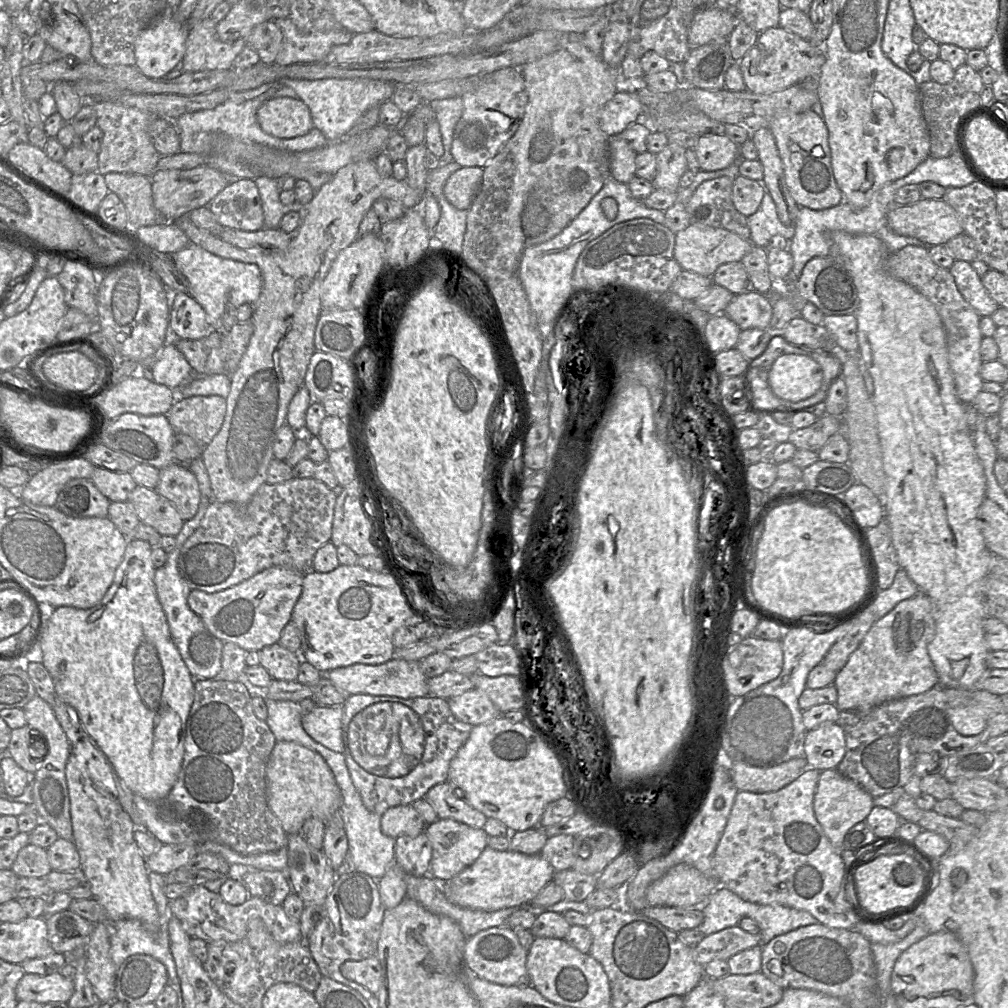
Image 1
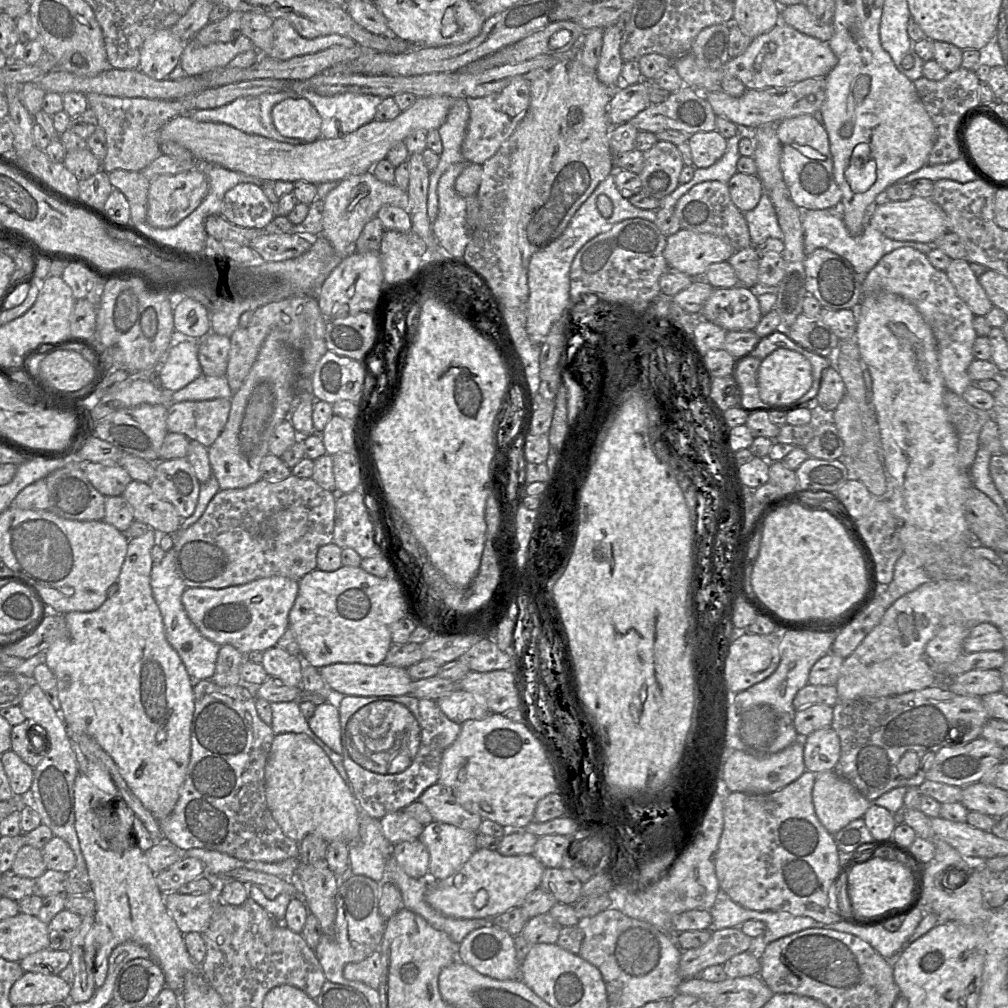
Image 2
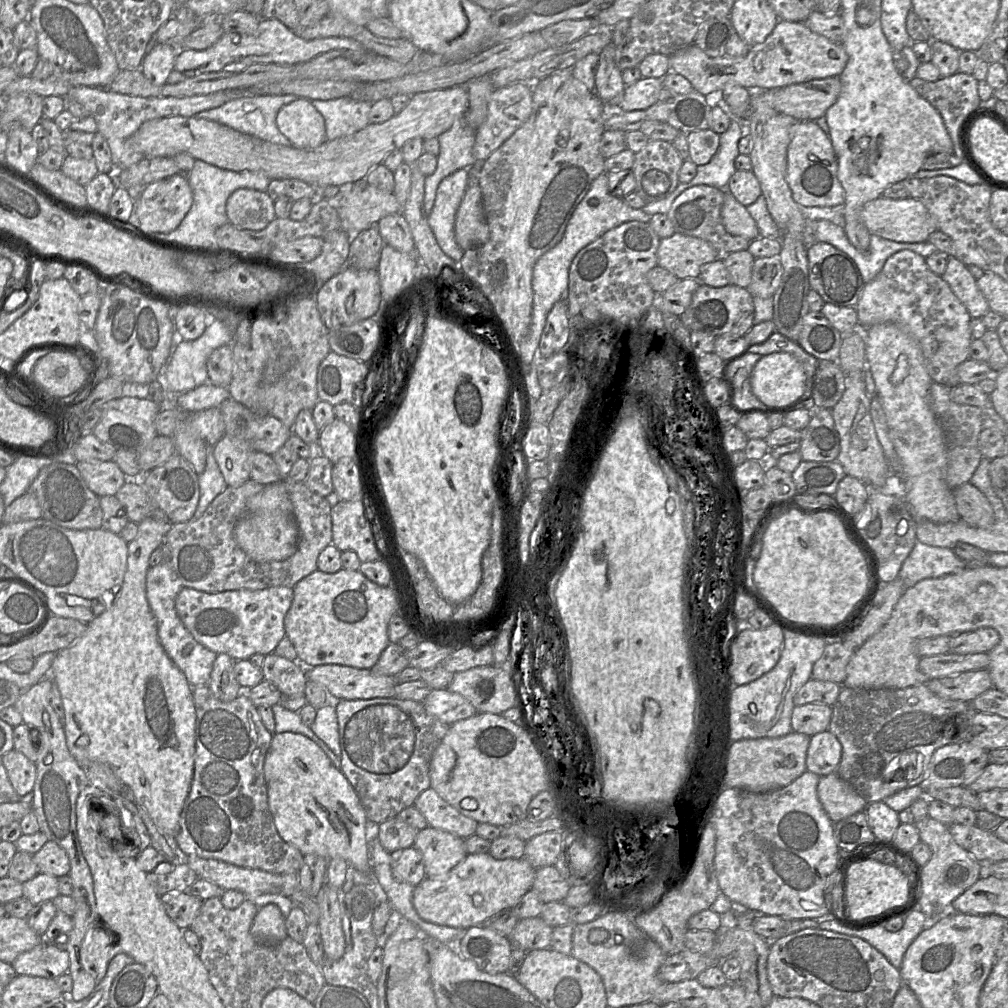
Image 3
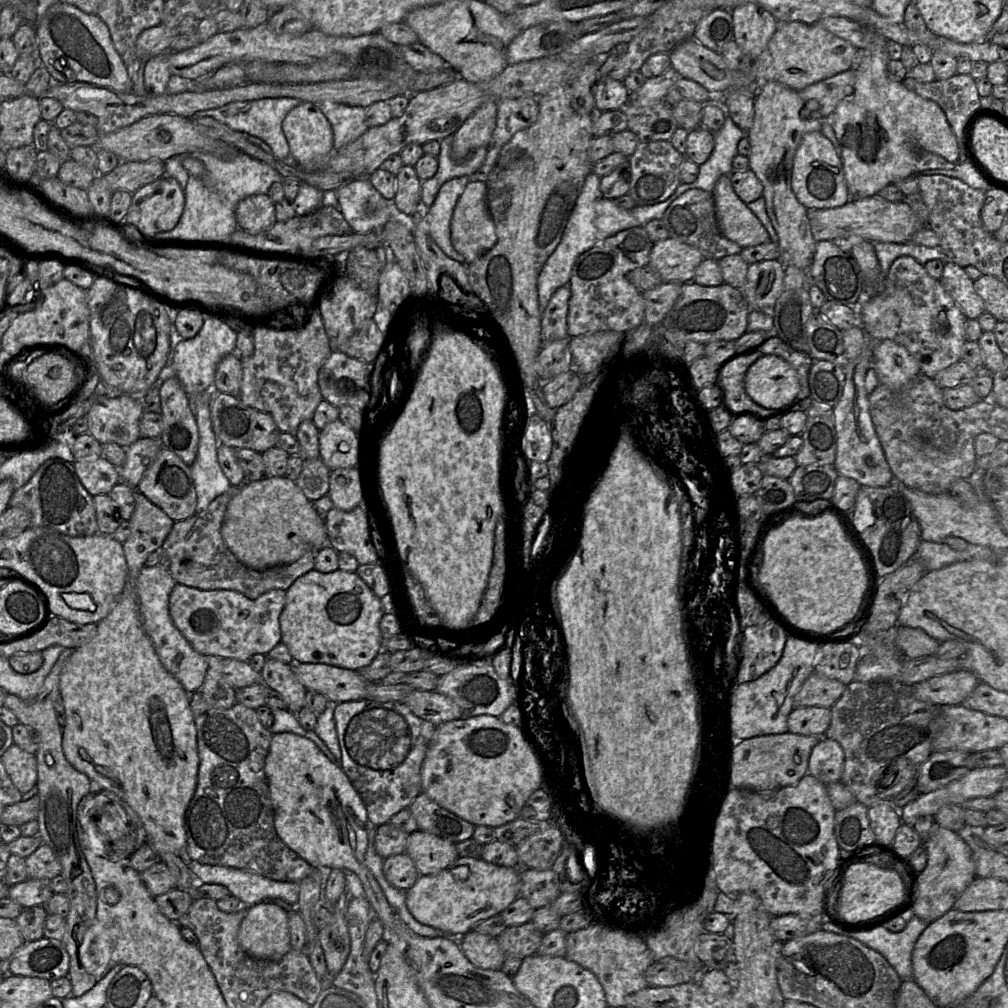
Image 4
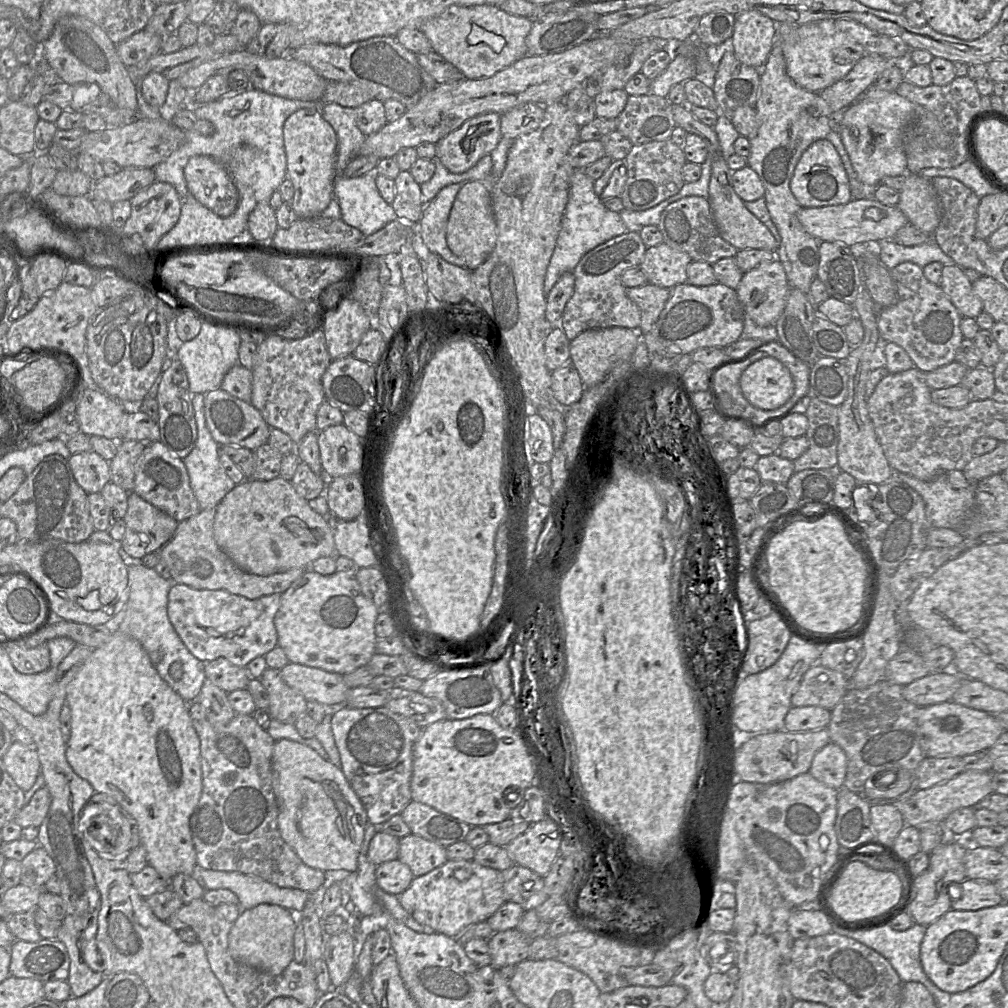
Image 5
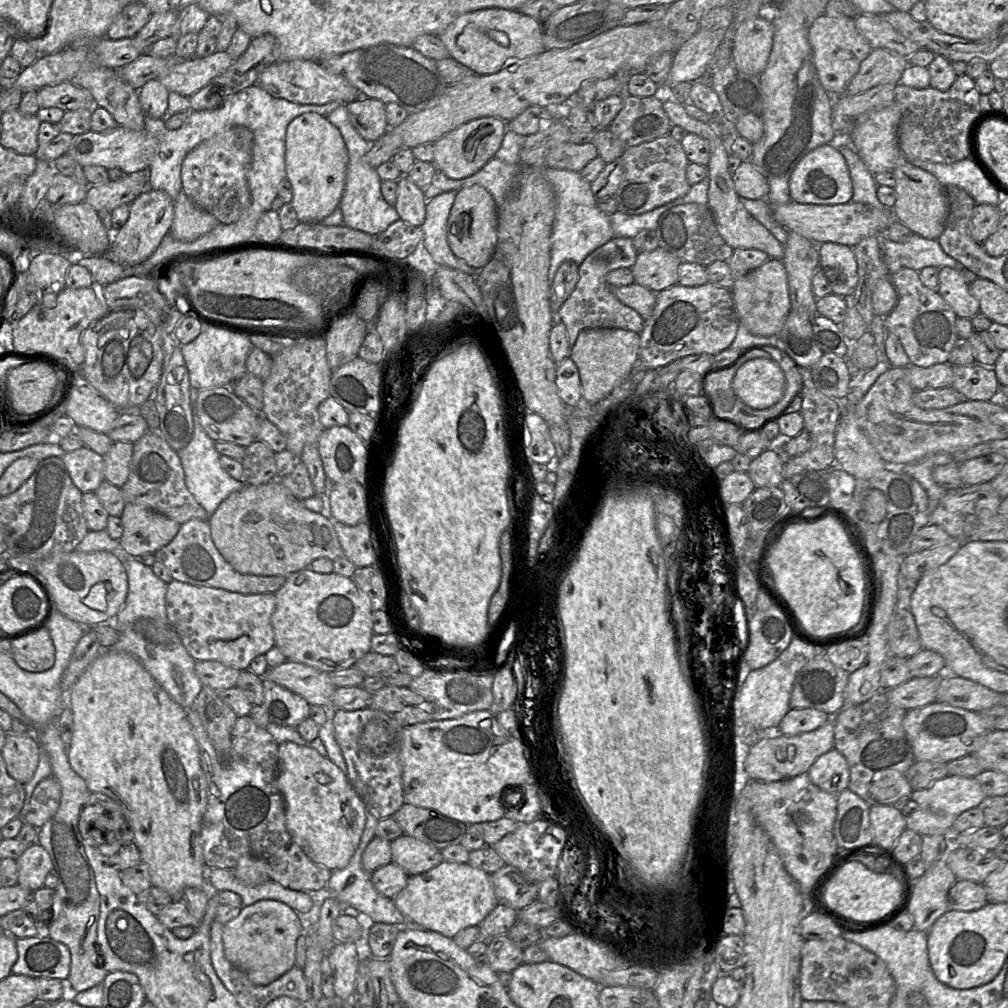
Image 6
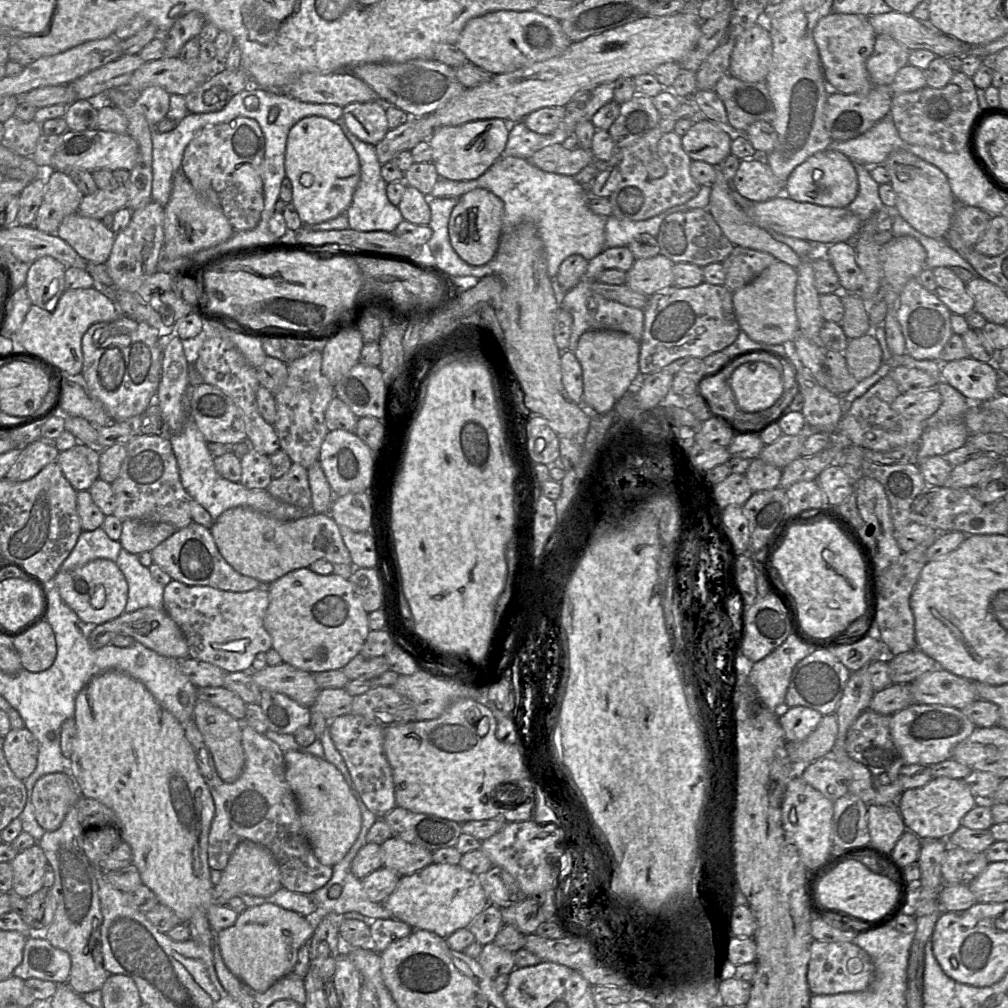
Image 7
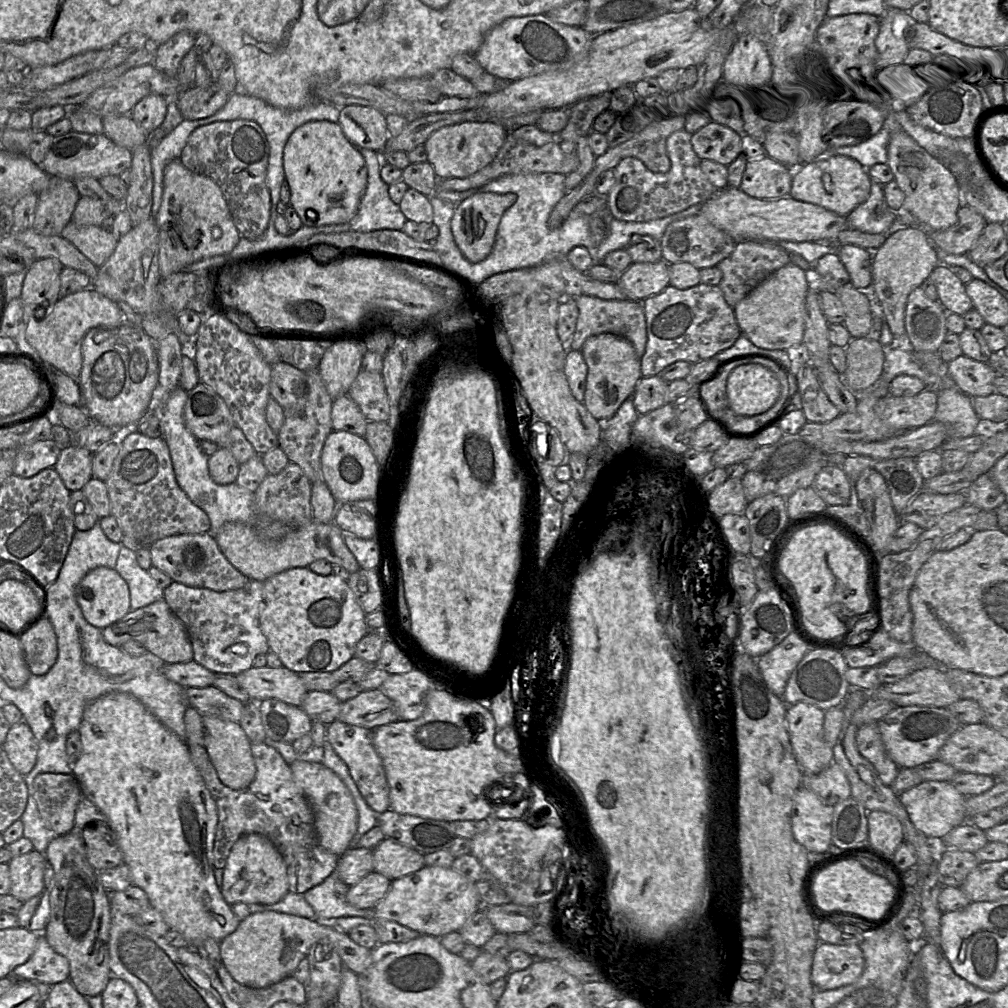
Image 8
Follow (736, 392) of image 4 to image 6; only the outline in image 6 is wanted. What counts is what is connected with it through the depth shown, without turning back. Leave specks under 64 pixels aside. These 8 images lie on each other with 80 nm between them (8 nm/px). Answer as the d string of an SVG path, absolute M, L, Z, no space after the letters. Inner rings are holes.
M753 351L743 356L733 367L712 373L705 381L705 390L710 395L717 415L733 418L745 427L757 428L766 421L776 417L784 408L784 396L780 402L771 408L756 410L747 406L737 396L733 388L733 380L737 371L747 362L754 360L769 360L773 357L766 351Z

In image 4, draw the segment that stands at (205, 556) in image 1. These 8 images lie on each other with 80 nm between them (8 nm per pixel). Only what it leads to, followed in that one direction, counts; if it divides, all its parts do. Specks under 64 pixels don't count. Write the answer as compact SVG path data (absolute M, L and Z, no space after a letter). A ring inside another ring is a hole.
M230 486L216 497L204 511L176 521L160 550L170 559L169 572L176 584L182 584L201 590L233 590L250 600L274 589L285 590L300 576L314 570L317 552L307 552L297 561L265 570L251 569L242 564L227 548L221 536L221 526L228 503L238 492L240 486Z

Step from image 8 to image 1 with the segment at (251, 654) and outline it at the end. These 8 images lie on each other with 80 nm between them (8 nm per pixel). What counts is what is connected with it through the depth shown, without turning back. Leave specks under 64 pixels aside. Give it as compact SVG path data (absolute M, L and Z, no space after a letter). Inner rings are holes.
M274 566L218 592L193 589L187 602L214 636L223 642L233 642L247 652L260 651L278 643L282 630L291 621L293 609L302 593L304 574Z

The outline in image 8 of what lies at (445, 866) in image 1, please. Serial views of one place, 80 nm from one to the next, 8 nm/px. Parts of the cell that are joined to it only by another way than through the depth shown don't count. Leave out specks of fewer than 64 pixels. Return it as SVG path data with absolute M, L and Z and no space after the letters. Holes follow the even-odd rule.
M389 838L382 840L372 852L374 872L390 881L413 874L425 866L421 853Z

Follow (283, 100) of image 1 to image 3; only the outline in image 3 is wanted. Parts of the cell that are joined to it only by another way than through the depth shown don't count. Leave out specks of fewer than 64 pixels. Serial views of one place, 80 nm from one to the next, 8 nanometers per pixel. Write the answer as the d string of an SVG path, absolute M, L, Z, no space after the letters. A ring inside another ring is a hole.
M299 97L281 107L276 124L296 148L311 150L327 141L324 118L307 98Z

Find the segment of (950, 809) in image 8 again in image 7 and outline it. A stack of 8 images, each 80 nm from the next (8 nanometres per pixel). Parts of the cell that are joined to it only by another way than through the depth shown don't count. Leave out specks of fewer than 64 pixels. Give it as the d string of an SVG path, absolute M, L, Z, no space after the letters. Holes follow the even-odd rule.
M937 777L919 788L903 790L896 802L907 830L921 840L946 840L960 826L961 820L979 800L962 779Z

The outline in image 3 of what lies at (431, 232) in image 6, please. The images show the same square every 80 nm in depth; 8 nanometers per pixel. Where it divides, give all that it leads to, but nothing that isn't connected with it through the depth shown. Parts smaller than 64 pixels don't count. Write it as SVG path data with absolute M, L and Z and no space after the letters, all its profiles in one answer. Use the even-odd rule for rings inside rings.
M466 168L445 177L438 185L434 206L428 215L428 224L439 247L456 262L460 262L464 251L455 239L455 217L468 184Z

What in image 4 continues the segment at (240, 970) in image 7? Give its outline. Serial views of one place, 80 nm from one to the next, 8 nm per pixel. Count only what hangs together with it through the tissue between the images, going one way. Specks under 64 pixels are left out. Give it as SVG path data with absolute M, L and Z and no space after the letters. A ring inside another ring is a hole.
M273 902L248 907L238 941L243 951L255 959L281 960L292 949L288 913Z

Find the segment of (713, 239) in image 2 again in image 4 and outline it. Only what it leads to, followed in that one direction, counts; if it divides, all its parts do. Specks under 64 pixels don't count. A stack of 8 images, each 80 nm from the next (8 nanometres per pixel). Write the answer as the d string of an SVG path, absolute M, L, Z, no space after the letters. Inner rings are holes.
M668 237L654 243L648 266L661 277L663 283L688 283L693 282L696 268L703 260L698 249Z

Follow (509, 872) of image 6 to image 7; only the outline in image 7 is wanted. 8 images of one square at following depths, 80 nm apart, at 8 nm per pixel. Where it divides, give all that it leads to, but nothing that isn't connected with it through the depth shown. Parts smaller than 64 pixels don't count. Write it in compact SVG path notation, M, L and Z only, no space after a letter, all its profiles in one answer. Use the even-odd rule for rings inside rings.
M494 866L479 878L489 904L504 908L527 898L518 881L502 867Z

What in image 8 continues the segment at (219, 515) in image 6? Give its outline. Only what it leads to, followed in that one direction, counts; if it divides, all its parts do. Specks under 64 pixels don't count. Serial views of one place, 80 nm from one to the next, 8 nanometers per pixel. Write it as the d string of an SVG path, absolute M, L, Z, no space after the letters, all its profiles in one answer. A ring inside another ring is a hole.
M313 520L304 527L291 530L280 540L271 540L259 536L249 525L227 522L219 529L215 540L227 560L249 580L265 582L283 571L298 567L307 568L319 559L324 559L332 565L340 565L350 574L361 569L344 542L342 530L335 523L321 523Z

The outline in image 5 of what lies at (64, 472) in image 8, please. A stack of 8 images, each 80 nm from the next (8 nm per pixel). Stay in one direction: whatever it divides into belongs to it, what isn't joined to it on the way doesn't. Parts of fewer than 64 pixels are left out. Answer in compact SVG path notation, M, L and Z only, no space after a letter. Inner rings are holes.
M93 450L72 454L68 458L73 476L87 493L100 493L111 482L109 461Z

